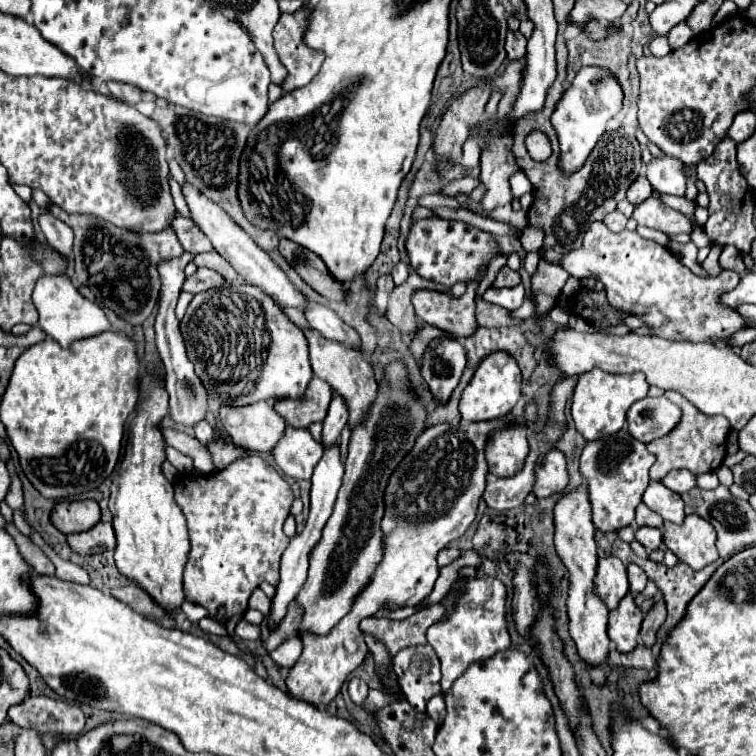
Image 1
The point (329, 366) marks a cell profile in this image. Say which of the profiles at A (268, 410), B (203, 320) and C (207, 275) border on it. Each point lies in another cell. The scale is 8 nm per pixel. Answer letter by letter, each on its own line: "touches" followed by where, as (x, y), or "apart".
A: apart
B: touches (308, 351)
C: apart

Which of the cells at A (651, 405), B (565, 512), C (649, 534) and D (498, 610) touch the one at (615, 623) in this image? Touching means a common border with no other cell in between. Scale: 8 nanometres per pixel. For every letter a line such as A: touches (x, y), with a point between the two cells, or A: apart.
A: apart
B: touches (606, 629)
C: apart
D: apart

